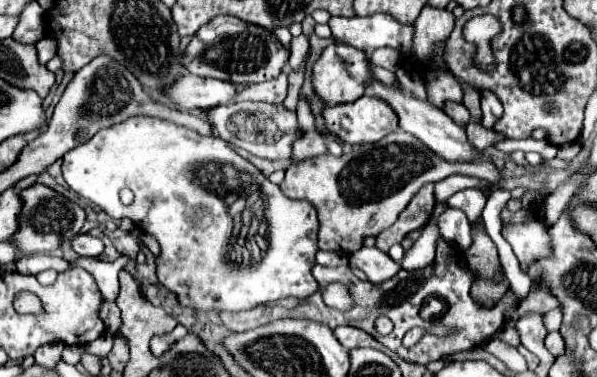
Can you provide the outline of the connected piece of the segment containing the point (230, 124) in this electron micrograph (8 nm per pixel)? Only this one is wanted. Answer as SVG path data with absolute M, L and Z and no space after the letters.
M243 101L243 103L233 103L225 107L213 107L209 111L211 127L215 127L215 133L225 139L233 147L247 149L249 153L271 159L271 161L287 161L291 157L291 147L293 143L301 137L301 129L297 123L297 115L285 105L273 105L273 103L263 103L263 101Z

